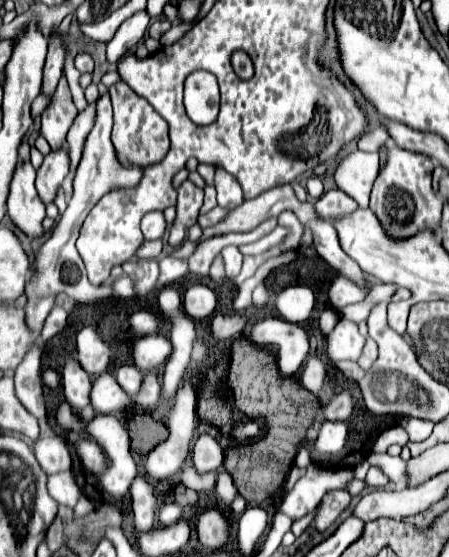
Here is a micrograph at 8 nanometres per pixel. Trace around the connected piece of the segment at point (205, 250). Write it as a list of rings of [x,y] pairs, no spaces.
[[[269,218],[265,222],[261,222],[257,228],[253,228],[251,232],[245,234],[225,234],[225,236],[217,236],[213,240],[205,240],[205,244],[197,246],[197,250],[189,256],[189,272],[197,274],[197,276],[207,276],[209,268],[215,260],[215,256],[229,244],[241,246],[241,244],[249,244],[259,240],[261,236],[265,236],[267,232],[271,232],[277,226],[277,218]]]

